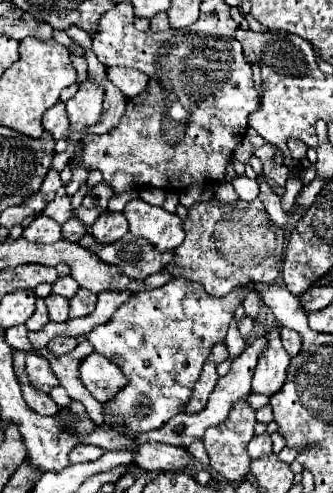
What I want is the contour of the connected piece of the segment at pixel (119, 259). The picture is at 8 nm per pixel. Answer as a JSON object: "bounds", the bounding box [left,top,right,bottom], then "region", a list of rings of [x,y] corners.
{"bounds":[80,231,172,281],"region":[[[86,231],[80,239],[80,245],[98,255],[104,263],[118,267],[122,275],[140,281],[152,273],[158,273],[168,261],[172,261],[172,253],[162,255],[150,243],[130,233],[124,235],[120,241],[100,243],[90,231]]]}

